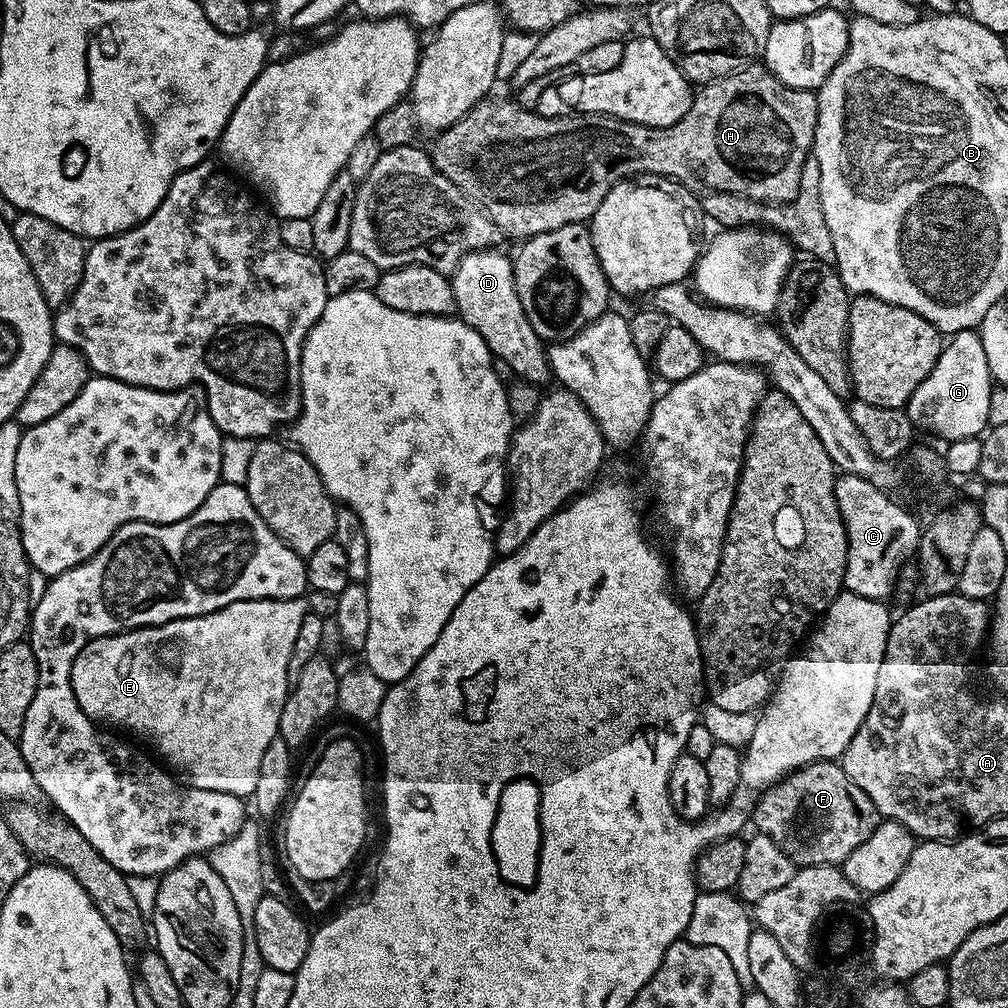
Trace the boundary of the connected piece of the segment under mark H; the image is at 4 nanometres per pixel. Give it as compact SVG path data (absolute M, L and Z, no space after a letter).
M749 66L747 68L740 69L739 72L731 72L729 76L723 76L721 80L713 80L710 84L705 84L699 89L692 97L692 105L690 110L686 110L686 114L682 114L682 118L678 118L678 122L674 122L674 126L666 126L665 128L651 128L645 124L635 124L629 120L620 120L616 116L597 116L595 114L569 114L567 116L542 116L539 112L530 109L522 108L515 99L512 100L492 100L493 98L485 98L480 100L469 110L466 115L462 117L458 122L454 122L454 126L444 129L443 132L439 133L435 137L436 140L430 147L430 155L432 157L432 165L442 173L446 178L450 178L450 182L454 182L454 186L458 186L458 190L462 190L468 195L469 200L473 204L479 206L483 211L499 226L501 233L505 237L508 236L520 236L519 238L527 238L529 236L537 236L543 232L549 232L550 230L558 230L558 226L566 226L567 224L584 224L585 222L591 221L592 215L598 210L598 206L602 202L602 198L606 198L606 194L610 194L610 190L618 182L629 178L635 178L637 176L662 176L665 178L671 178L677 185L683 186L688 190L696 190L692 188L704 188L705 193L710 192L729 192L730 194L742 194L746 198L754 198L755 200L765 200L771 204L781 204L787 200L793 200L798 194L800 189L800 183L802 182L802 166L806 162L806 158L811 153L812 143L814 142L814 130L816 129L816 123L818 122L818 102L816 101L816 92L806 88L791 88L786 86L780 79L777 78L772 72L769 72L767 68L763 66Z

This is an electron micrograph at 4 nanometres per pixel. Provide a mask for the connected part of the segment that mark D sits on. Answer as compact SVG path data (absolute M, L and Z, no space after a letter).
M481 250L466 254L455 272L451 273L456 312L459 319L482 334L493 357L502 358L519 379L544 386L547 380L553 379L545 341L540 339L534 326L530 326L526 310L522 310L512 269L513 261L496 251L500 250Z

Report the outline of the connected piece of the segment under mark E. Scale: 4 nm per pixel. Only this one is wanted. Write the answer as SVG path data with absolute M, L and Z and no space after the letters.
M304 598L298 600L239 600L230 602L230 606L222 606L222 610L214 610L205 616L171 620L165 624L153 624L150 628L131 628L129 632L120 632L117 636L103 636L97 640L91 640L72 663L74 698L78 698L78 706L82 706L82 710L93 722L111 726L113 729L125 728L126 731L141 736L146 743L152 744L153 750L157 752L155 755L165 765L173 764L173 766L168 766L175 769L177 773L185 772L189 776L187 779L191 787L218 790L241 798L251 797L254 786L258 782L258 766L262 766L262 754L266 754L266 746L270 746L270 742L277 739L280 731L282 706L290 691L287 686L287 666L299 627L308 612L308 604Z

